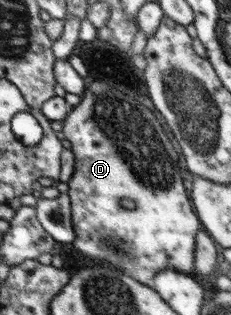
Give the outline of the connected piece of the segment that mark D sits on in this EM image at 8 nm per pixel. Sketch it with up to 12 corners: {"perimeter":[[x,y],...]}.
{"perimeter":[[93,82],[61,121],[74,249],[147,286],[203,226],[149,108]]}

